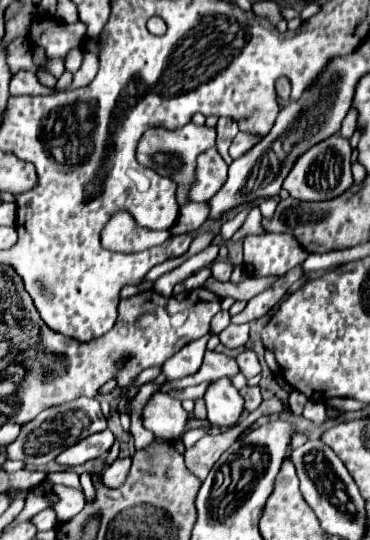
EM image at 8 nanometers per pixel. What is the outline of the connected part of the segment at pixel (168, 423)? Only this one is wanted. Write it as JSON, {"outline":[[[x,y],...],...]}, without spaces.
{"outline":[[[157,392],[146,402],[142,412],[142,426],[150,430],[156,438],[174,438],[182,432],[188,412],[181,401],[167,394]]]}

